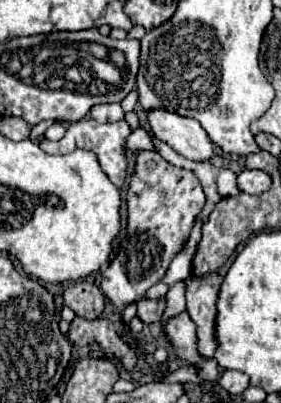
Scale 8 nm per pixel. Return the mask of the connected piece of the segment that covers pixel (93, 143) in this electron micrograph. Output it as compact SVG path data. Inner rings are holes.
M82 118L78 122L72 122L66 130L66 136L58 142L50 142L50 140L42 140L40 148L48 154L70 154L78 148L88 148L92 152L98 154L98 160L102 164L102 170L108 174L108 178L122 188L126 178L128 178L128 160L126 160L126 138L132 134L132 128L128 126L126 120L114 122L114 124L100 124L94 118Z

